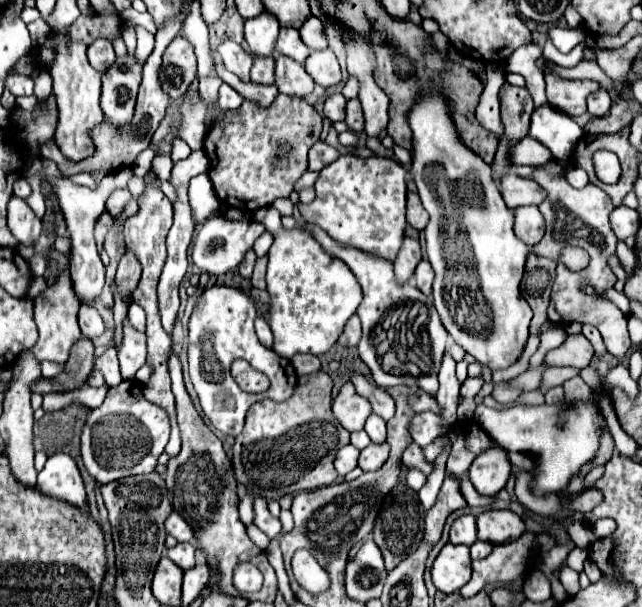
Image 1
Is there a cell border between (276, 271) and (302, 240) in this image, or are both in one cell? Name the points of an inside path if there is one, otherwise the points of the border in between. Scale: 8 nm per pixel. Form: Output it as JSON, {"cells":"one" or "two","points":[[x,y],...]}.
{"cells":"one","points":[[295,257]]}

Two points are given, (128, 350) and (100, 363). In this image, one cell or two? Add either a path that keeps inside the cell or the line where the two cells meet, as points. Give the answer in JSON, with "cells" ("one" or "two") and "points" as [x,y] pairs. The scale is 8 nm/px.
{"cells":"two","points":[[116,347],[118,352],[118,359],[120,362],[120,373],[123,377],[123,380]]}

